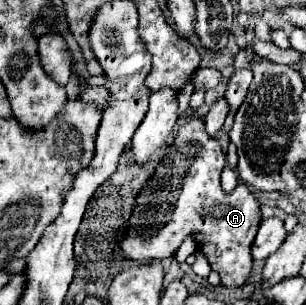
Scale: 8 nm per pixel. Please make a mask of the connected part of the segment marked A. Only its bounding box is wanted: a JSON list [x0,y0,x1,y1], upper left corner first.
[121,118,261,288]

